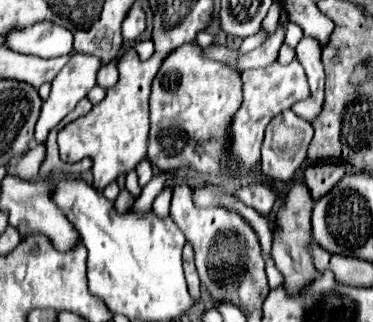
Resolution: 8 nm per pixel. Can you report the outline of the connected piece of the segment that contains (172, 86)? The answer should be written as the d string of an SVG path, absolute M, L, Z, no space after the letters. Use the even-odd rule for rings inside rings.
M198 43L178 47L168 55L152 83L148 161L160 171L192 167L220 175L220 157L228 145L228 123L240 107L242 81L228 65L206 59Z

